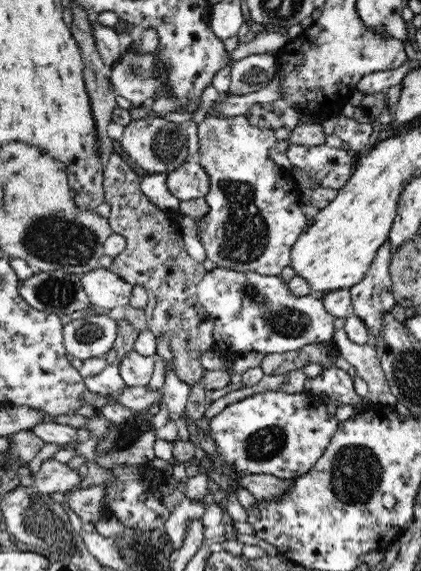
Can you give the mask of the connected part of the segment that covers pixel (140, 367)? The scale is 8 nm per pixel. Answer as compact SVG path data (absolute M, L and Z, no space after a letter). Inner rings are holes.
M135 350L126 352L117 362L118 373L127 386L145 386L152 378L155 367L155 356L142 356Z

